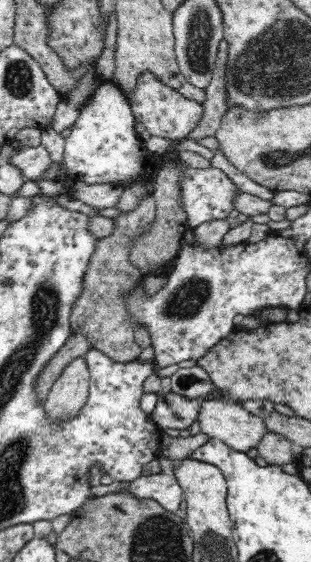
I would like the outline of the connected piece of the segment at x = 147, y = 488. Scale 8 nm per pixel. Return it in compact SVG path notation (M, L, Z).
M160 455L161 470L149 476L138 477L134 481L115 481L110 485L94 485L92 495L98 497L114 490L130 490L140 498L152 498L172 512L180 509L183 489L173 472L172 460Z

